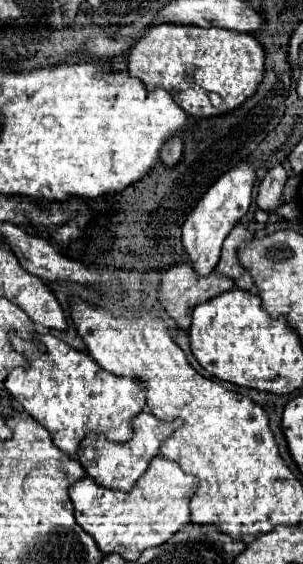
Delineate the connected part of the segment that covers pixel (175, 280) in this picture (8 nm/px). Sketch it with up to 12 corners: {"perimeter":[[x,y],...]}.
{"perimeter":[[189,261],[163,271],[159,301],[181,329],[195,305],[235,283]]}

